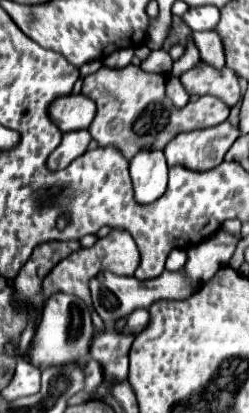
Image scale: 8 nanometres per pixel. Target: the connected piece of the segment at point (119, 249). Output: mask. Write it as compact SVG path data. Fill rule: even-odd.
M115 228L109 236L105 238L99 238L95 242L95 246L91 248L81 248L73 254L69 254L67 258L63 258L43 280L43 300L45 298L51 298L51 294L71 294L71 296L77 296L81 298L83 302L87 302L89 310L93 310L93 304L91 304L91 292L89 292L89 280L95 278L95 274L103 272L103 270L109 270L109 272L115 272L115 274L121 274L121 276L133 276L137 266L139 266L139 248L135 244L135 240L131 238L131 234L127 230L121 230L121 228Z

